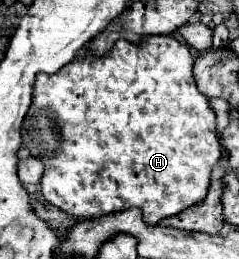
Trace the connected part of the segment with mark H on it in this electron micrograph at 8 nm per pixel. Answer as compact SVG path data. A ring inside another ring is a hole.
M151 35L143 39L141 45L133 45L125 39L119 39L119 43L115 43L107 55L87 57L83 61L75 59L55 75L39 73L33 85L33 103L21 127L21 139L23 139L23 145L31 151L31 155L41 157L45 163L45 173L41 177L41 193L47 203L59 207L61 211L67 211L73 217L85 217L85 219L99 219L123 209L139 207L145 215L145 223L157 225L161 219L177 215L179 211L185 211L187 207L201 203L205 199L209 189L209 179L211 179L211 167L219 163L219 159L223 159L223 145L219 141L215 119L217 117L209 103L209 97L203 97L203 93L197 89L195 75L193 75L193 57L189 53L189 47L185 43L179 43L171 35ZM47 135L51 135L53 141L47 143Z

